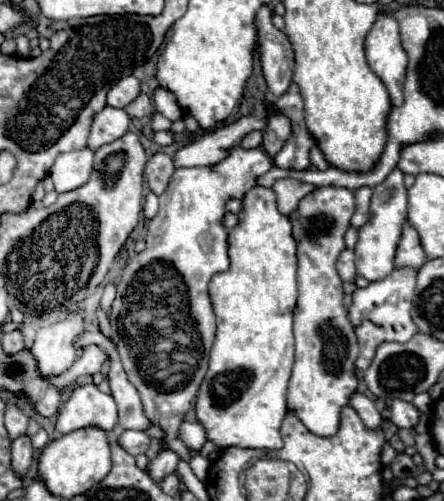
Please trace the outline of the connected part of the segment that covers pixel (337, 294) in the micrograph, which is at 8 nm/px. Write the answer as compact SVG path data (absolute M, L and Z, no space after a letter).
M319 187L313 189L299 207L289 215L293 223L293 237L297 241L297 287L299 299L295 307L295 365L289 379L289 393L287 393L287 407L297 413L297 417L305 423L305 427L321 437L329 437L337 433L339 427L339 413L349 403L349 395L357 389L355 377L355 359L359 355L357 337L353 333L353 325L347 319L347 309L343 305L343 287L341 277L335 271L337 255L345 249L343 235L349 227L349 219L355 211L355 195L343 187Z

